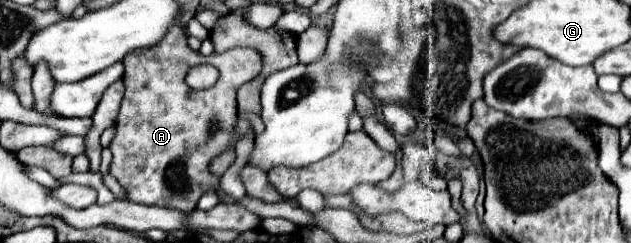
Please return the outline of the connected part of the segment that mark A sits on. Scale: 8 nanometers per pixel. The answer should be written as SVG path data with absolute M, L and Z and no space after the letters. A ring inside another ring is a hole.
M175 19L159 45L129 53L123 63L125 97L119 123L115 123L117 135L109 145L113 151L109 173L125 189L129 201L191 213L201 195L217 187L217 177L209 173L209 161L233 145L235 95L241 85L261 73L261 53L251 47L237 47L205 57L187 45L185 27ZM199 63L211 63L221 73L219 83L211 89L193 91L185 83L187 71Z

